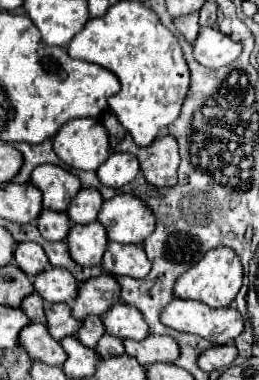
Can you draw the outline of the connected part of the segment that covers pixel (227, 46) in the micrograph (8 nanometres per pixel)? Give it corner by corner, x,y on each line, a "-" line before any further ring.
203,27
193,43
195,59
209,69
219,69
233,63
239,57
239,53
241,43
231,41
217,27

